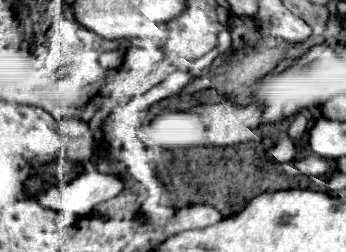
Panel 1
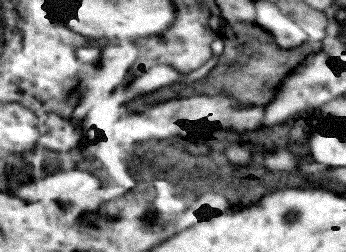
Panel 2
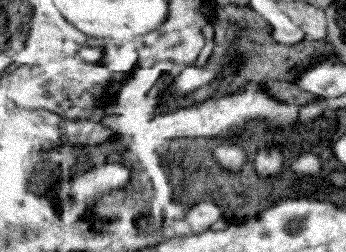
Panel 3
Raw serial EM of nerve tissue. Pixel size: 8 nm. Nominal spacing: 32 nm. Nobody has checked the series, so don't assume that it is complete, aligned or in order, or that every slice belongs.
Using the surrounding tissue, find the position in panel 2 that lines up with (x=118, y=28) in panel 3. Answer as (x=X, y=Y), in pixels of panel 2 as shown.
(x=116, y=27)

